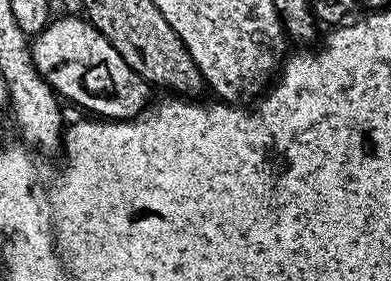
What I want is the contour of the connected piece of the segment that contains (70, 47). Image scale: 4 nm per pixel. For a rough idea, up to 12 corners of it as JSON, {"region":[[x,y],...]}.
{"region":[[82,16],[29,43],[59,99],[134,118],[152,87]]}

